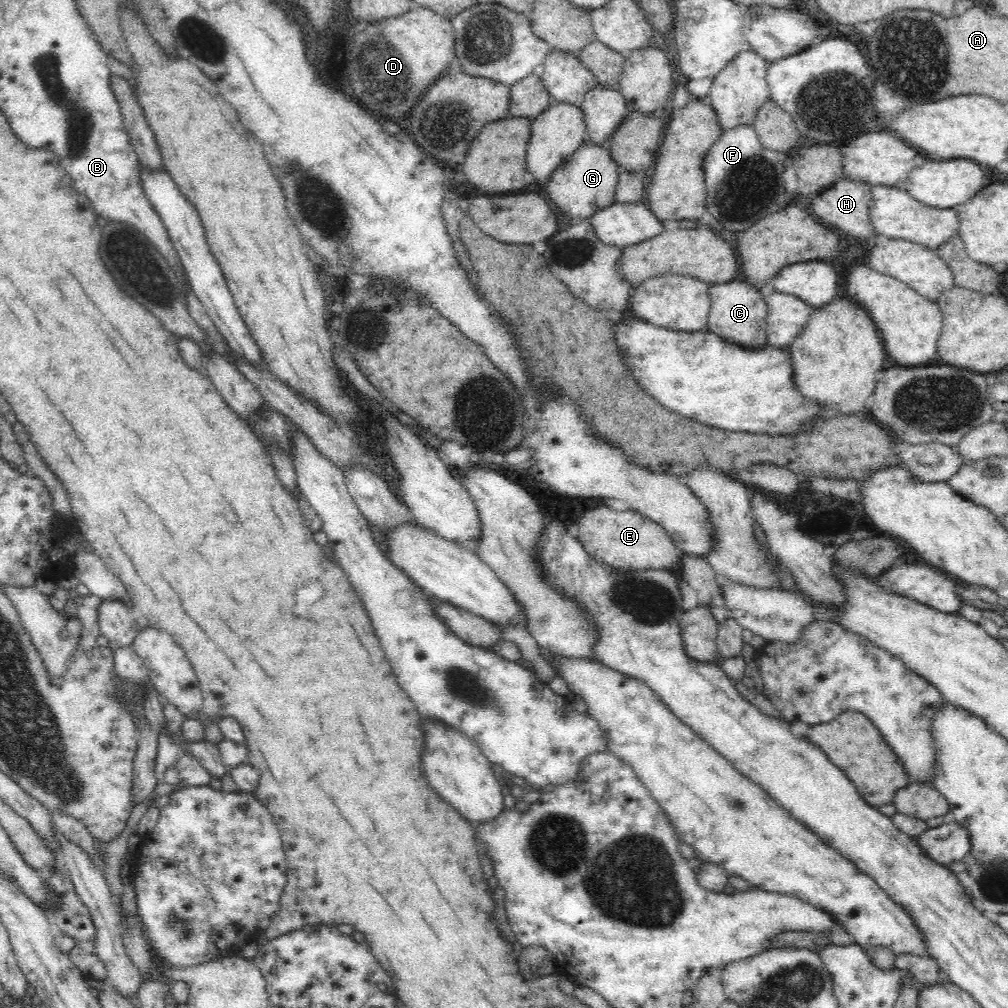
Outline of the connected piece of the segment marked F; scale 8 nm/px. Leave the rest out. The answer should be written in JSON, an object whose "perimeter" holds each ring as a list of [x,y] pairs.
{"perimeter":[[[740,125],[723,131],[705,155],[707,211],[712,214],[713,221],[724,224],[721,228],[738,232],[748,230],[760,218],[791,203],[782,178],[786,154],[764,148],[752,126]]]}

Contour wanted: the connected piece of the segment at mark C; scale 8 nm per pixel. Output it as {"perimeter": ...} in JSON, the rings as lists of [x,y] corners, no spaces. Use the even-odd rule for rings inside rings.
{"perimeter":[[[730,281],[709,288],[711,310],[707,330],[726,343],[758,349],[767,345],[766,318],[768,306],[764,296],[751,282]]]}

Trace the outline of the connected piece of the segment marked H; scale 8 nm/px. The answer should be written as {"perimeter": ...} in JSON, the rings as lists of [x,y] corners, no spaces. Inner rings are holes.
{"perimeter":[[[845,176],[836,180],[830,188],[812,196],[812,210],[814,210],[815,216],[822,220],[822,224],[832,227],[838,233],[844,232],[846,236],[852,236],[858,240],[870,238],[872,234],[876,233],[868,212],[872,203],[871,188],[872,186],[866,182],[856,182]]]}

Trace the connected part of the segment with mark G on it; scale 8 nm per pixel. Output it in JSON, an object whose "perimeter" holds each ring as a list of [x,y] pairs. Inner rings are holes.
{"perimeter":[[[584,141],[574,154],[552,172],[546,180],[545,196],[553,206],[571,220],[592,216],[598,210],[615,202],[615,190],[618,182],[619,166],[612,160],[609,141],[603,144],[592,144]]]}

